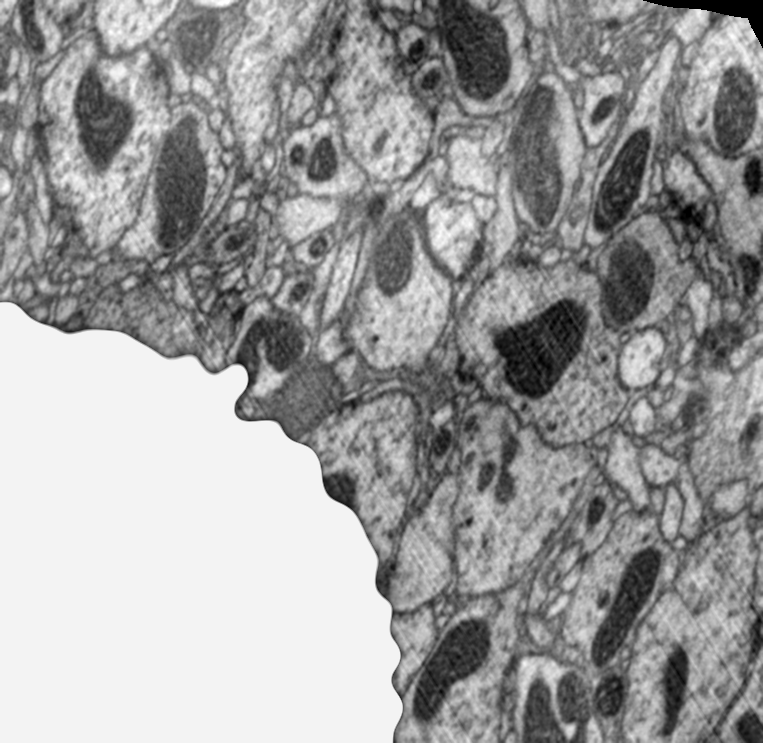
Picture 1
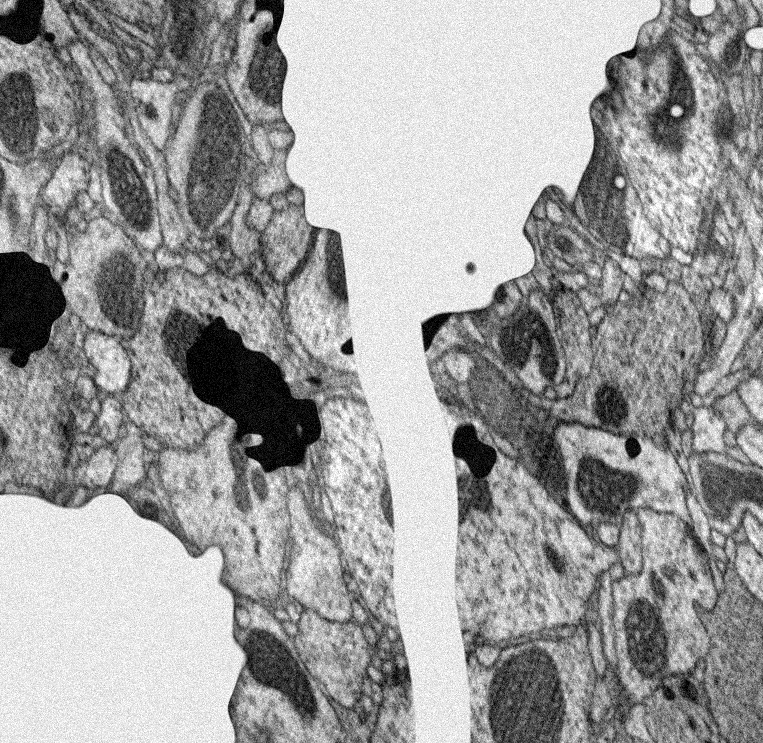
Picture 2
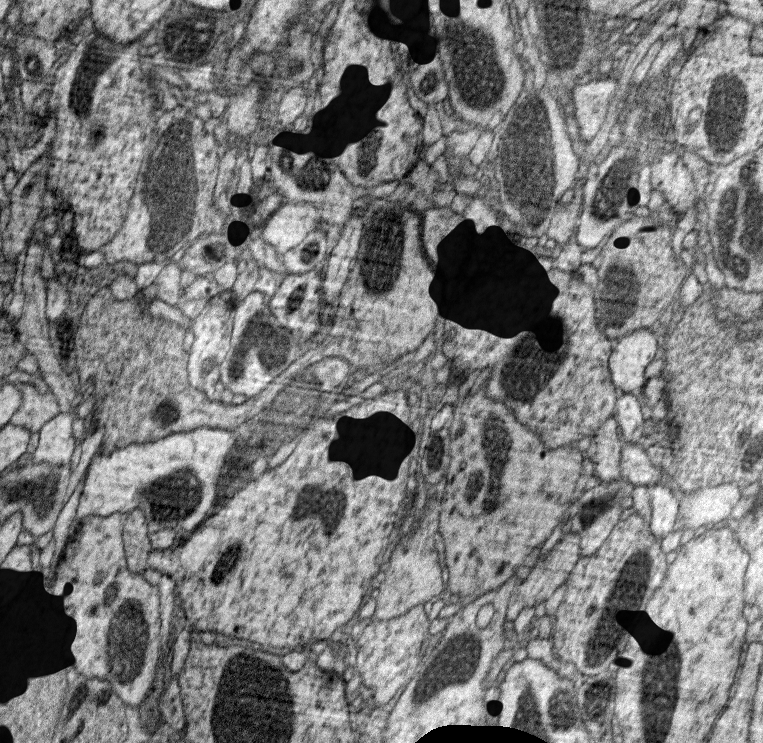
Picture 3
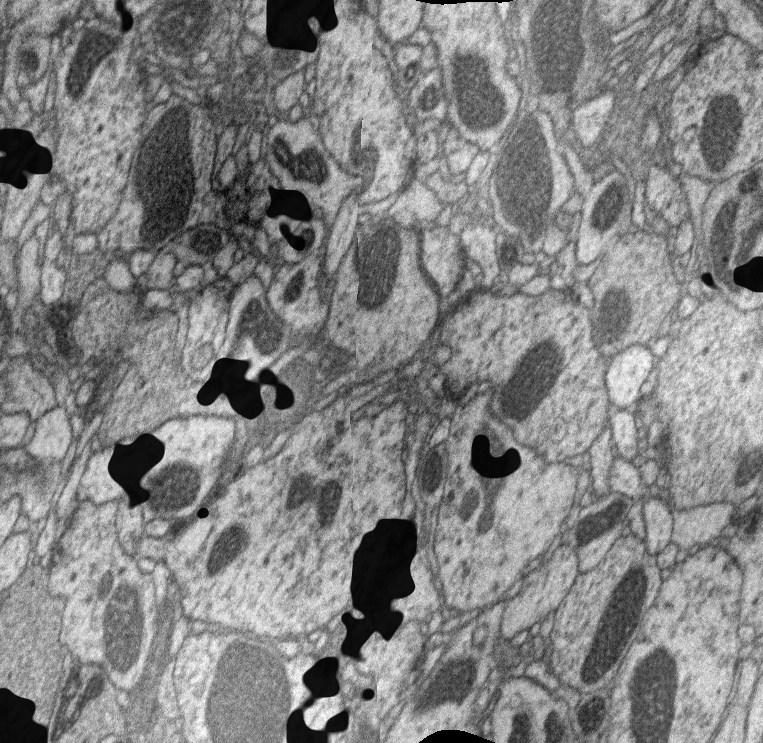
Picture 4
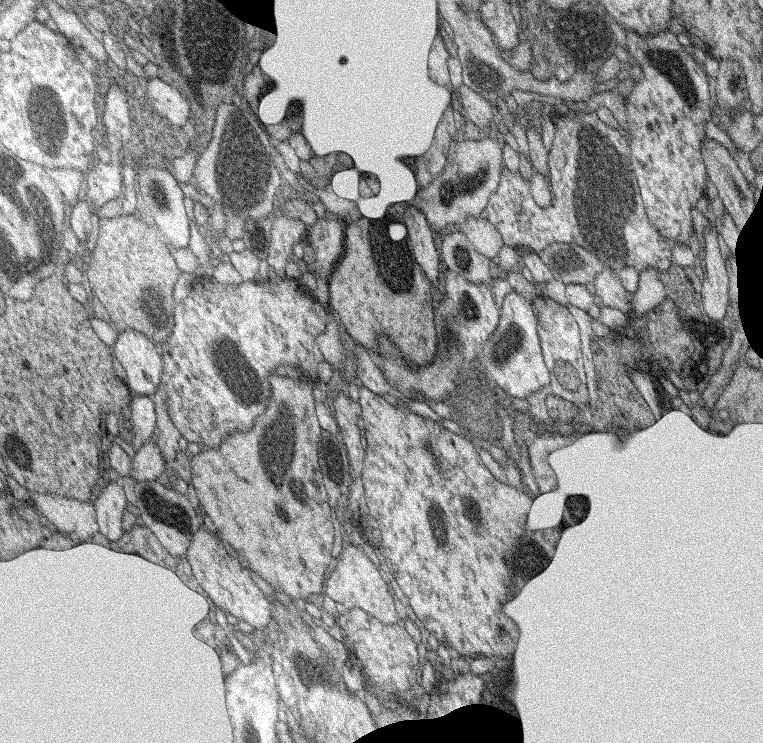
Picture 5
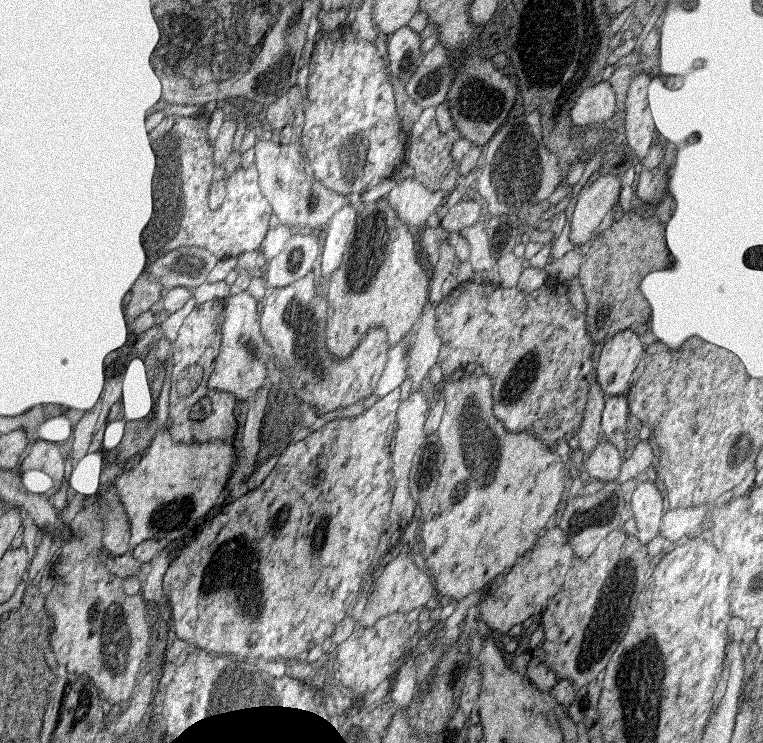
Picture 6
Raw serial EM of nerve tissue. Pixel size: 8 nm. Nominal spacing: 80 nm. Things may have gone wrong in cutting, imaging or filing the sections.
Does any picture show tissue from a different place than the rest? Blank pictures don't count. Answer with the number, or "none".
none

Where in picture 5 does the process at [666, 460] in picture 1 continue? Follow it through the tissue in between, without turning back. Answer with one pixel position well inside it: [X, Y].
[149, 465]

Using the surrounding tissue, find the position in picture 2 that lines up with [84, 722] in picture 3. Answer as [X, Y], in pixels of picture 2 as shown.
[692, 720]

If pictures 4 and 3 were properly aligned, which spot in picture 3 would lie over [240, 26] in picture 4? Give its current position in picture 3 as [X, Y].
[240, 41]

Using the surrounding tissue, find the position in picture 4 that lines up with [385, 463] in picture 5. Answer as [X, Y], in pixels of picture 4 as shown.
[377, 478]

